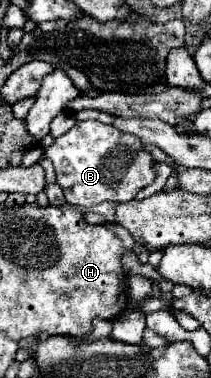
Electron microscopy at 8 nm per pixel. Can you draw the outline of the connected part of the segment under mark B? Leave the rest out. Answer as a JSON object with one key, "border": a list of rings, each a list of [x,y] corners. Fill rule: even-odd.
{"border":[[[77,121],[71,131],[43,151],[55,165],[57,183],[63,189],[67,203],[75,207],[89,209],[103,201],[131,201],[157,177],[157,171],[153,169],[157,161],[145,149],[145,143],[139,137],[101,121]]]}

